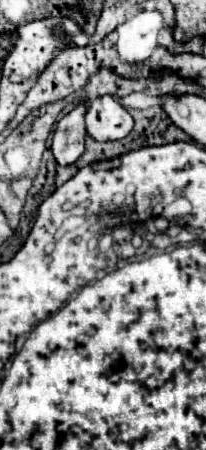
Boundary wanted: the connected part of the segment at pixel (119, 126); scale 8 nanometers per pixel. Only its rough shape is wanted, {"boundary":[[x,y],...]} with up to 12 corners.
{"boundary":[[100,96],[86,112],[94,140],[122,140],[134,120],[114,98]]}

